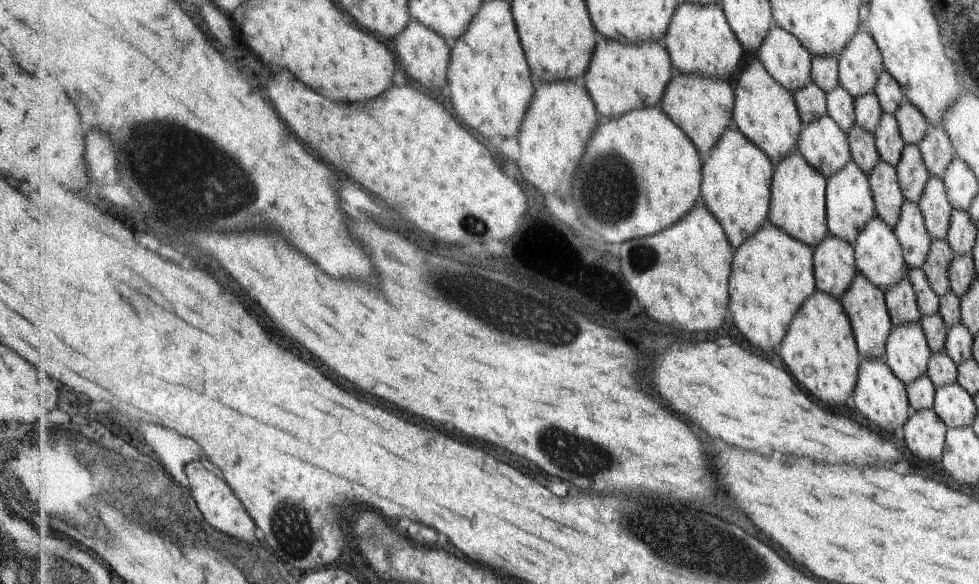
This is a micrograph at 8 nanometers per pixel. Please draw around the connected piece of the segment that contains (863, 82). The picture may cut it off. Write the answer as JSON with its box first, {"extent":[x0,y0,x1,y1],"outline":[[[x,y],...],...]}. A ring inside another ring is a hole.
{"extent":[840,30,884,96],"outline":[[[859,30],[840,54],[840,86],[851,96],[875,93],[884,70],[882,52],[872,34]]]}

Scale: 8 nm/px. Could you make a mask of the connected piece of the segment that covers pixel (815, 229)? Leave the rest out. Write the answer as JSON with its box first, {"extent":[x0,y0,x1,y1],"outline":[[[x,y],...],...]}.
{"extent":[769,148,831,248],"outline":[[[795,148],[787,158],[775,163],[772,184],[772,207],[769,220],[781,230],[817,248],[831,234],[828,227],[826,188],[828,177],[813,168],[808,160]]]}

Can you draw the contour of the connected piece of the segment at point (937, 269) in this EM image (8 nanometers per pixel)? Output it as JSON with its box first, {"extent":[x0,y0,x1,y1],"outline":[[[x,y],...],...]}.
{"extent":[920,239,953,297],"outline":[[[930,239],[930,245],[920,268],[938,297],[950,291],[948,268],[953,252],[943,239]]]}

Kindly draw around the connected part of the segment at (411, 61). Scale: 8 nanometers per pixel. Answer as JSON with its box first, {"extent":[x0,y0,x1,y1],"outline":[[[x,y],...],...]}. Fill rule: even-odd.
{"extent":[394,19,452,88],"outline":[[[413,19],[409,26],[394,40],[396,52],[415,82],[427,88],[445,88],[449,86],[448,72],[452,62],[451,43],[440,33],[435,32],[422,22]]]}

